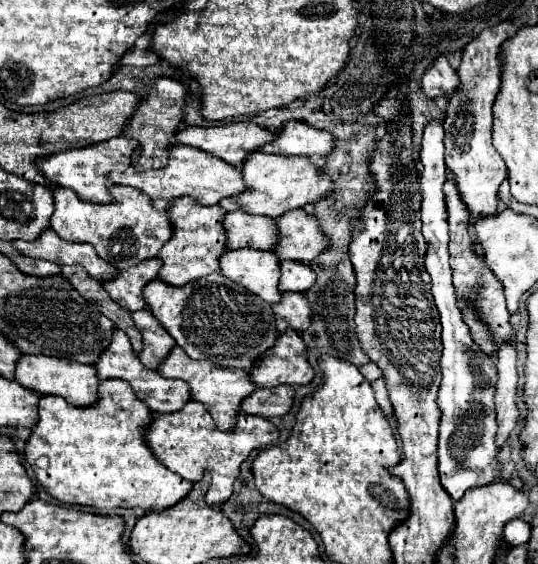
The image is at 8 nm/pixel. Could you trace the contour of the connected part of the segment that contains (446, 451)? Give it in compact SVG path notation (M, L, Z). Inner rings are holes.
M428 121L424 127L422 137L422 233L428 241L428 255L426 255L426 269L432 277L432 295L434 303L440 311L442 323L442 383L438 389L438 407L442 411L440 421L440 441L438 441L438 471L442 487L450 493L454 501L458 501L470 487L492 483L500 471L502 461L498 459L500 447L496 443L496 381L498 369L492 355L482 353L474 339L470 337L468 327L462 321L462 311L458 307L450 265L448 265L448 223L446 223L446 203L442 185L446 181L446 163L444 163L444 123L442 121Z

